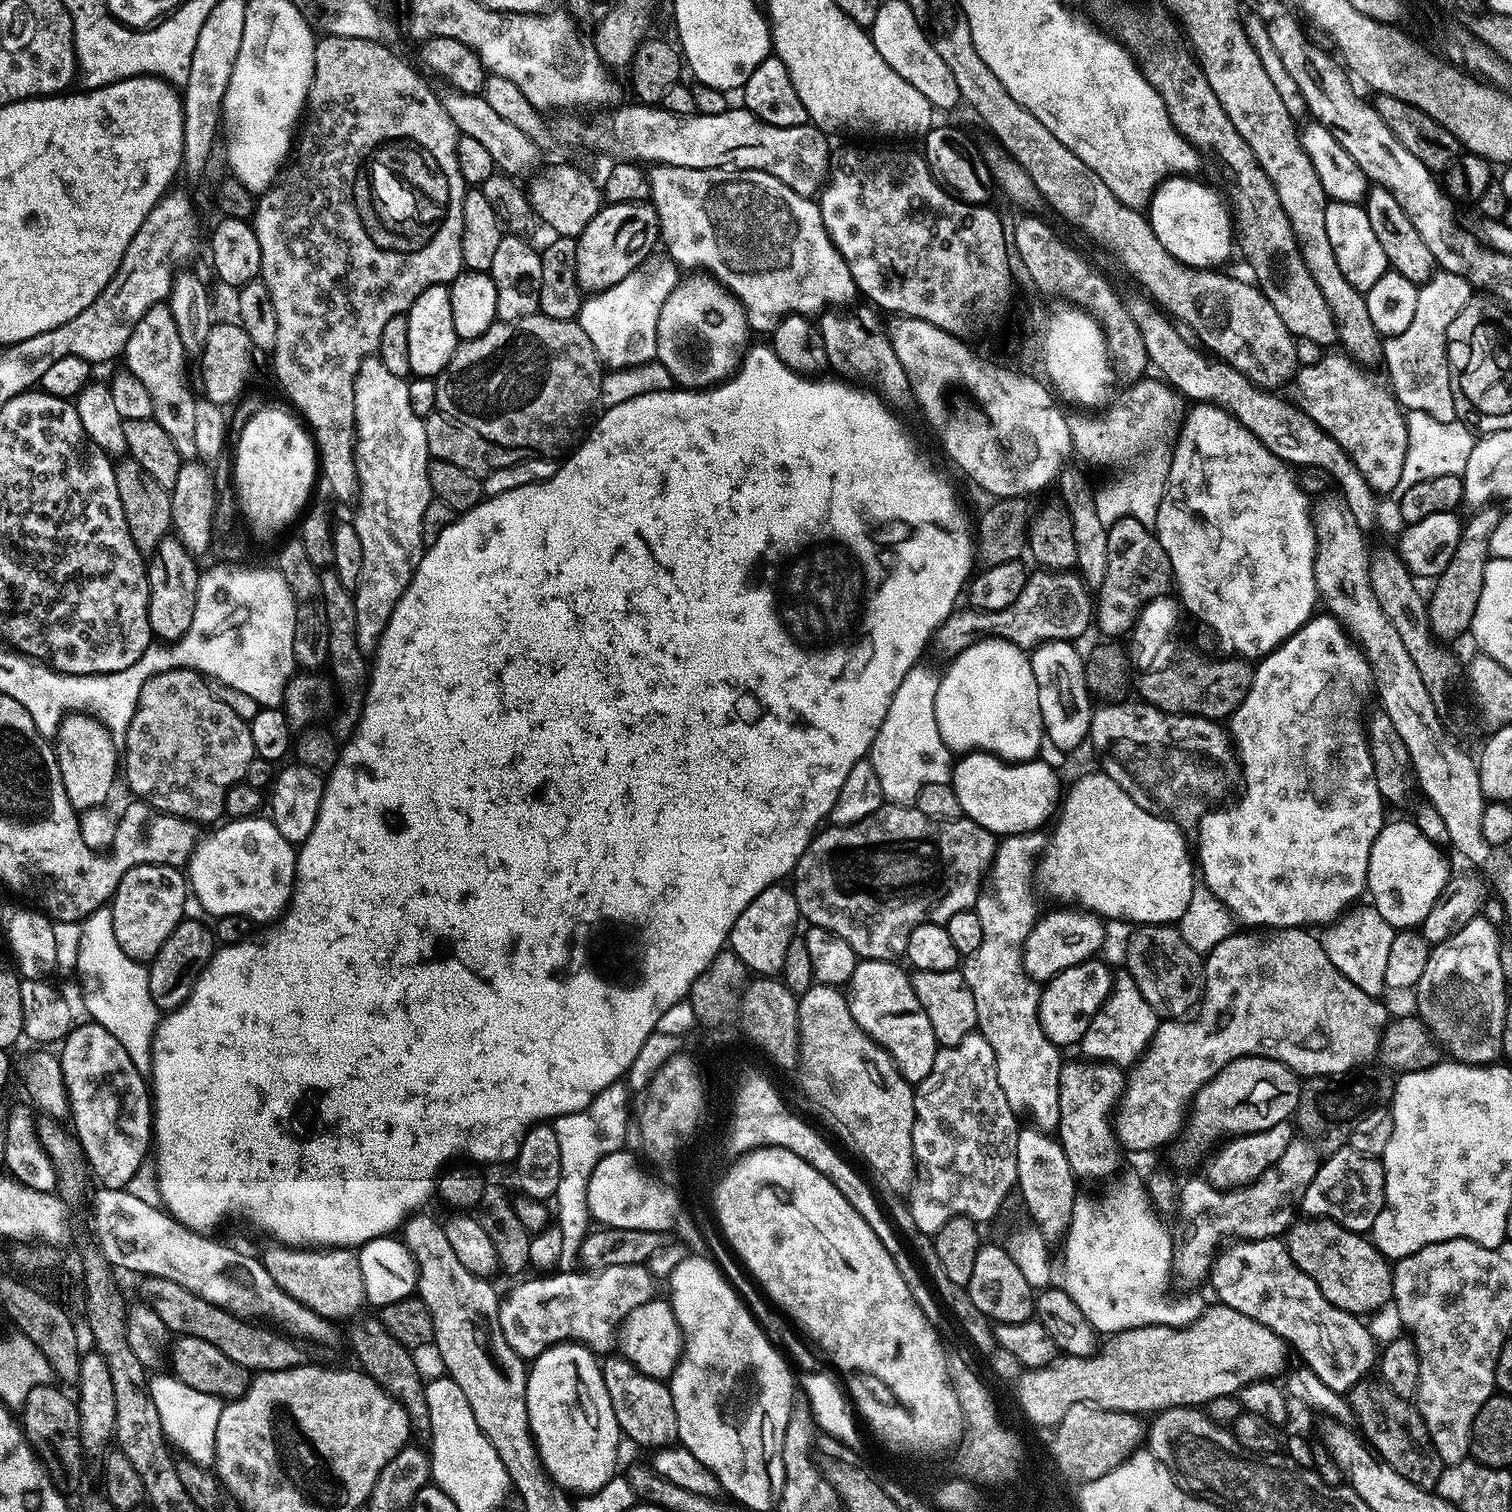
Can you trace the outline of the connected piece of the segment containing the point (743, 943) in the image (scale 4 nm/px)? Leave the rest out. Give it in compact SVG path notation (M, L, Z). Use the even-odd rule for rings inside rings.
M783 883L772 884L762 890L762 894L758 894L758 898L742 910L742 914L738 914L738 922L734 922L732 933L728 935L730 951L747 966L749 973L764 978L779 977L786 962L786 946L790 946L792 937L797 935L796 923L801 923L801 920L796 895L791 887Z

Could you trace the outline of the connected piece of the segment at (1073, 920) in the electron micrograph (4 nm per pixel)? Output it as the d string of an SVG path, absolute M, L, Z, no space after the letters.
M1060 910L1052 912L1048 917L1037 919L1024 940L1024 969L1026 974L1037 982L1047 982L1062 974L1062 970L1070 970L1083 960L1091 960L1104 944L1105 921L1094 912L1087 910Z

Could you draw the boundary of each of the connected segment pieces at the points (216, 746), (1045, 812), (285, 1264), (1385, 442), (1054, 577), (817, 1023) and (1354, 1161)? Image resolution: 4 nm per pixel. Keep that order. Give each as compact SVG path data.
M195 668L155 672L142 686L134 718L122 732L122 780L136 795L133 797L160 812L169 812L171 816L180 816L200 826L215 825L225 815L226 794L245 779L251 760L257 756L249 721L238 718L211 687L213 685Z
M974 751L964 755L961 755L959 759L955 761L952 770L952 779L950 781L954 792L958 796L958 800L961 803L961 810L963 815L969 820L978 822L978 826L982 826L986 830L990 830L997 837L1003 838L1006 836L1022 836L1026 832L1035 832L1037 830L1043 829L1044 823L1048 819L1051 821L1053 819L1054 813L1057 811L1058 805L1062 800L1062 788L1060 792L1060 776L1047 764L1046 761L1040 760L1041 758L1033 758L1031 760L1025 760L1023 762L1009 762L1007 760L1001 760L1000 757L992 755L991 752Z
M272 1246L262 1256L262 1262L270 1278L274 1278L274 1282L278 1282L290 1298L302 1302L302 1306L330 1321L348 1320L360 1307L365 1307L362 1266L359 1255L353 1249L309 1250L304 1246Z
M1346 354L1340 356L1321 355L1318 362L1303 365L1298 372L1300 394L1304 398L1303 407L1319 428L1330 434L1348 452L1349 458L1358 466L1358 470L1366 478L1372 491L1395 493L1398 489L1398 478L1402 478L1402 462L1406 462L1406 446L1408 445L1408 421L1396 397L1391 391L1378 388L1372 381L1364 377L1365 372Z
M1036 570L1031 573L1028 577L1028 581L1026 582L1026 586L1022 590L1022 594L1016 599L1010 606L1006 606L1002 610L994 610L993 612L984 612L981 608L973 608L971 606L966 606L964 610L962 608L953 609L951 615L947 617L936 628L935 633L932 635L930 641L930 650L933 651L938 657L945 658L945 660L951 660L955 656L959 655L964 649L968 649L971 644L975 644L977 640L981 638L999 638L1001 640L1009 640L1012 644L1017 644L1019 648L1023 648L1025 650L1032 650L1036 648L1037 645L1042 645L1046 643L1050 643L1052 641L1071 641L1076 642L1080 635L1083 634L1084 631L1087 630L1088 624L1093 623L1093 612L1094 612L1094 604L1090 599L1090 592L1088 596L1088 588L1089 585L1085 583L1083 579L1075 571L1072 570Z
M813 983L811 988L799 993L796 1013L800 1035L798 1073L800 1072L800 1084L804 1087L805 1094L820 1107L821 1114L828 1119L833 1132L831 1135L845 1149L853 1148L885 1180L883 1183L887 1187L892 1188L896 1194L903 1194L911 1186L916 1168L918 1169L912 1145L912 1131L916 1125L913 1085L900 1073L888 1051L873 1042L864 1033L862 1026L854 1022L847 995L839 987Z
M1345 1146L1321 1163L1314 1182L1300 1199L1299 1207L1308 1218L1323 1218L1361 1234L1371 1233L1375 1218L1384 1206L1384 1168L1374 1156Z

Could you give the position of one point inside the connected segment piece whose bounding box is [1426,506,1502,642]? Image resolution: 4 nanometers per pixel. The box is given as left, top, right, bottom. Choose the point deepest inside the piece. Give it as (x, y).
(1454, 598)

